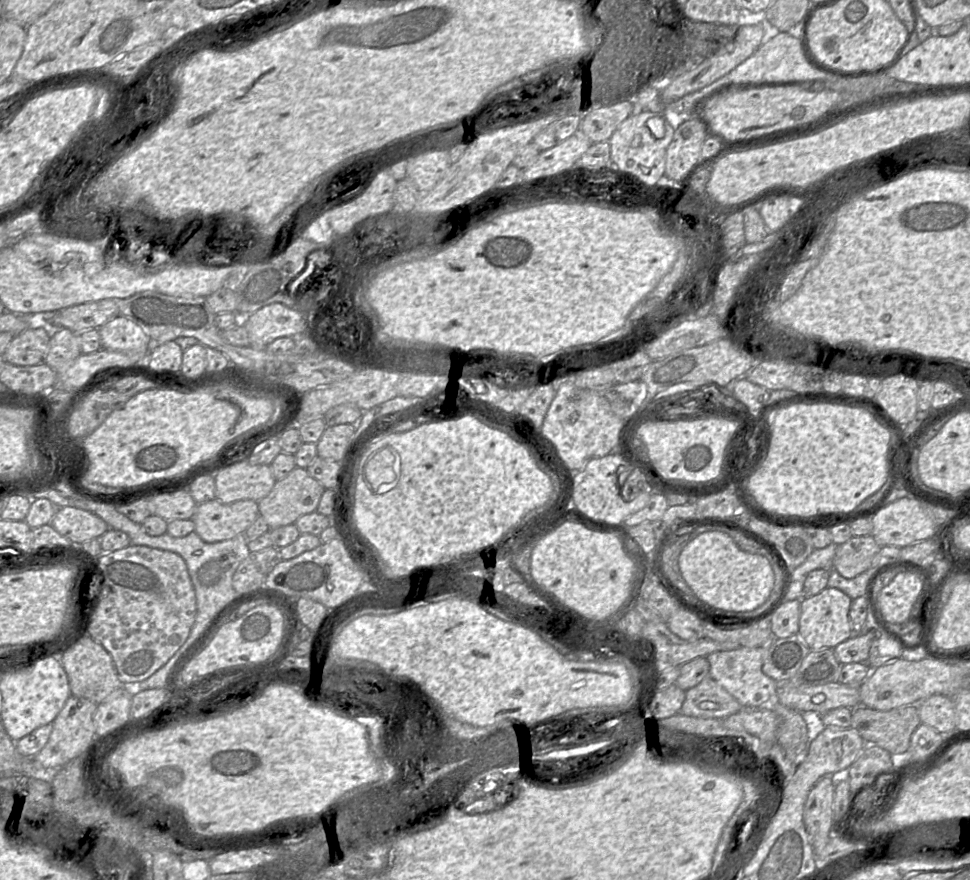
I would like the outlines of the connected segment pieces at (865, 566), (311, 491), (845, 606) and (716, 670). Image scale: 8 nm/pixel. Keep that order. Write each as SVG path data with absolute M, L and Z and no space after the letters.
M872 535L852 536L837 546L833 568L845 578L854 578L872 569L872 559L881 547Z
M295 467L285 478L275 482L270 493L258 501L259 514L270 529L294 524L302 515L316 511L324 486L312 478L306 468Z
M826 587L816 595L801 599L798 634L810 650L834 648L851 637L851 603L848 595L834 587Z
M760 645L713 652L706 656L710 665L709 676L731 694L743 708L759 707L771 696L776 695L778 689L778 682L762 671L766 651L767 645Z

